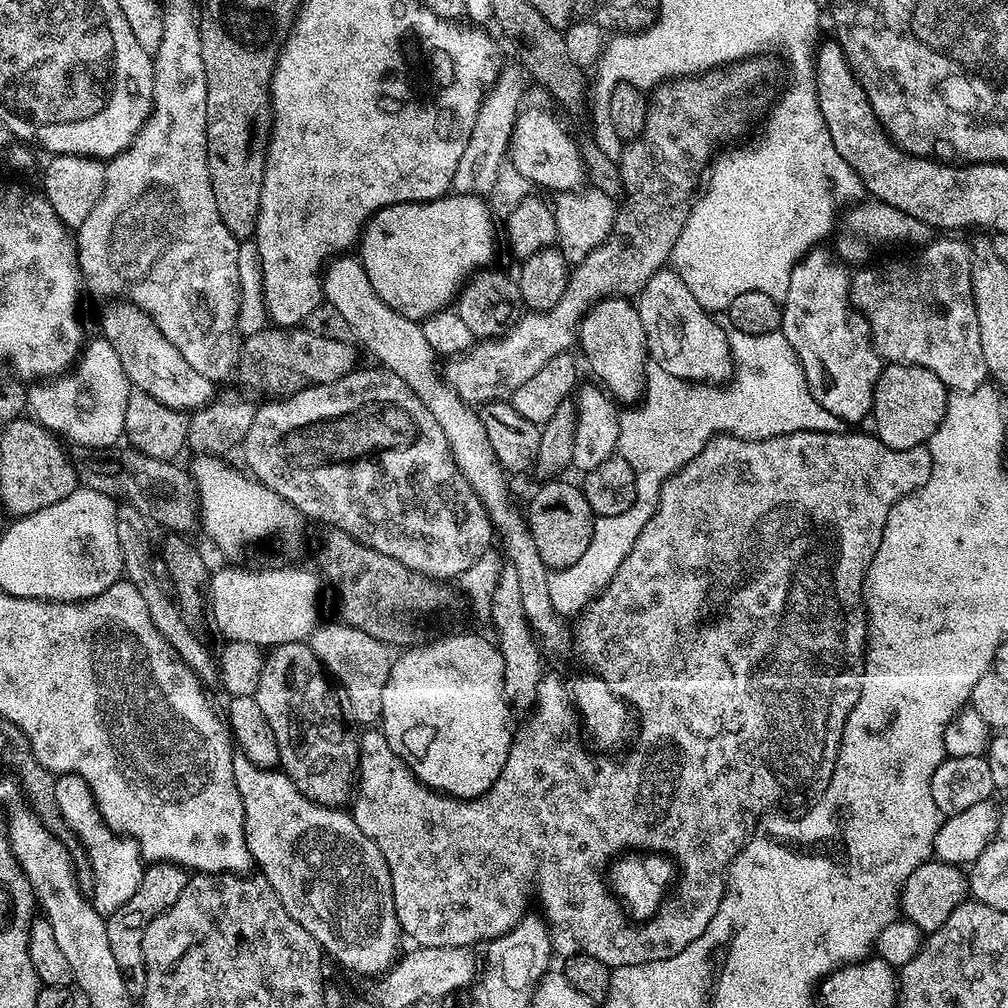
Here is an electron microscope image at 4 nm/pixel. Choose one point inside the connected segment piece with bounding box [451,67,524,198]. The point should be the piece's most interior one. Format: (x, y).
(485, 156)

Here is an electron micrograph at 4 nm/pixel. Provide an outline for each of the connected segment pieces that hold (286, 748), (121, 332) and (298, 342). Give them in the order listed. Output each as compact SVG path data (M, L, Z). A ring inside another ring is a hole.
M299 640L275 645L265 655L262 678L258 678L255 698L270 721L270 730L274 730L274 738L278 738L279 767L291 778L298 791L306 798L310 798L313 804L340 808L349 803L354 792L354 781L358 775L360 762L360 746L357 733L355 731L352 733L348 729L349 721L346 719L345 709L334 688L332 693L331 687L333 688L333 685L329 677L320 667L320 660L312 653L311 643Z
M127 302L115 304L118 305L106 309L104 312L102 336L103 339L110 342L110 346L114 346L114 354L118 354L118 358L122 361L122 370L133 389L150 394L150 398L158 398L158 402L162 402L171 408L178 408L185 414L213 403L212 388L214 388L214 381L198 374L198 370L194 370L194 366L190 366L190 362L186 362L186 358L182 358L182 354L178 354L178 350L174 350L174 346L170 346L170 342L166 342L166 336L158 330L156 323L141 308Z
M266 326L258 334L243 337L240 346L240 359L236 362L235 379L240 379L244 388L252 392L265 392L268 398L283 398L292 396L296 392L306 390L312 384L329 384L342 378L347 372L357 367L355 347L346 342L333 342L330 338L322 338L318 334L310 334L303 326L291 328L278 328Z

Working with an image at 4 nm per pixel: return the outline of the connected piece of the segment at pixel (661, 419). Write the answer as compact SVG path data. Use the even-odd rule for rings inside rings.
M733 331L730 343L735 368L734 379L727 385L729 386L728 396L716 389L719 387L701 386L696 382L680 380L674 374L662 370L662 366L649 363L646 369L642 399L635 406L625 407L620 413L620 433L616 443L619 456L626 458L626 462L630 462L634 470L636 497L630 510L626 510L626 514L597 516L593 519L590 546L586 546L586 554L582 554L582 558L578 558L574 566L549 571L550 599L554 601L554 610L558 610L561 616L579 617L607 589L616 571L622 566L626 556L630 554L638 534L642 534L642 528L656 513L656 508L660 505L660 491L664 483L687 466L691 460L696 459L696 456L707 447L713 438L725 435L737 436L740 440L765 440L775 436L786 436L790 432L845 431L844 421L830 414L830 410L823 408L818 398L814 398L806 382L806 374L798 362L798 354L794 354L790 342L786 342L783 331L757 336Z

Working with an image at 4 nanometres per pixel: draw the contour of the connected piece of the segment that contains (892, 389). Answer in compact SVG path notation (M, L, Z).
M888 364L881 367L874 390L871 419L876 419L874 435L894 450L910 450L927 445L944 420L950 390L930 370L917 364Z

